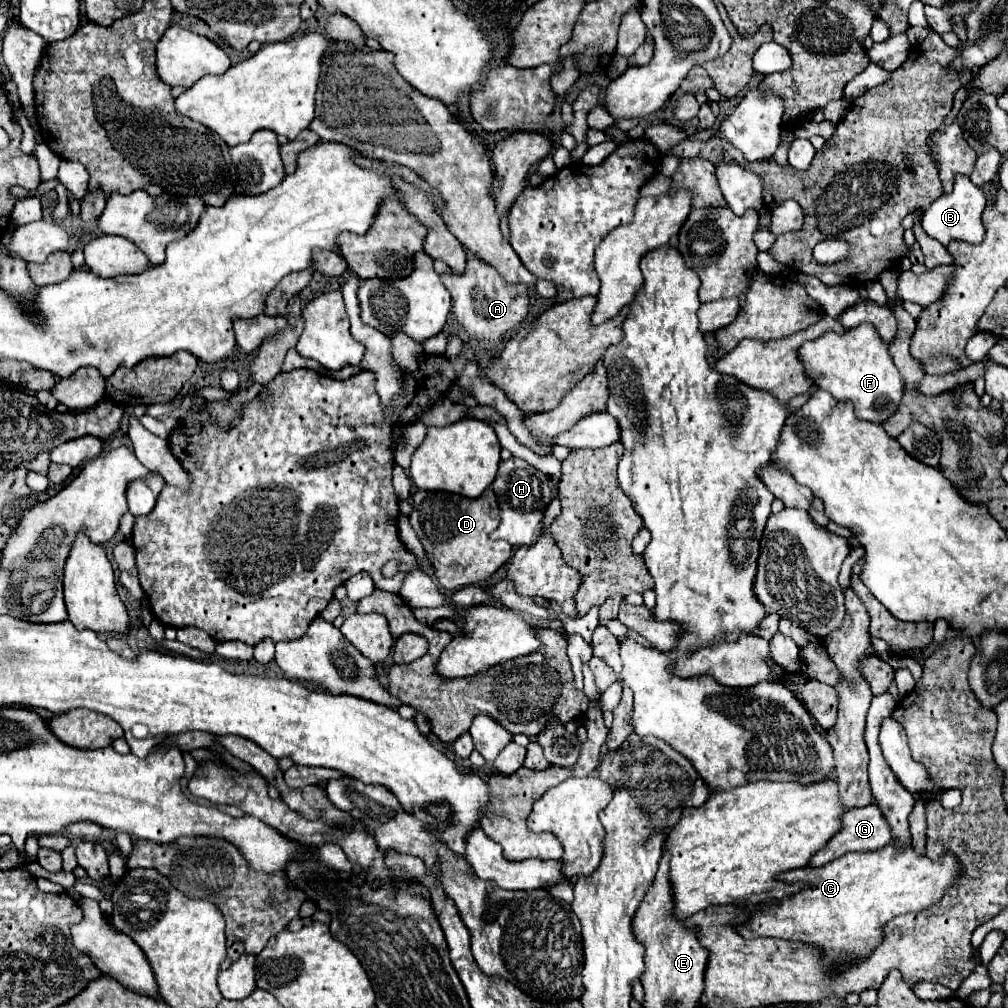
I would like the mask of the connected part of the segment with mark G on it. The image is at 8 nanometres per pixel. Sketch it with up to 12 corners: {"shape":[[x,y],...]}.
{"shape":[[878,804],[852,808],[842,830],[812,856],[822,866],[846,852],[878,850],[892,826]]}

